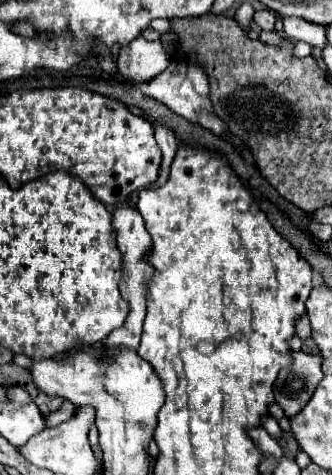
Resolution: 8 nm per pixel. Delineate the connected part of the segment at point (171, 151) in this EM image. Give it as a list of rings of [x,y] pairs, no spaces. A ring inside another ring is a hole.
[[[156,123],[156,141],[162,149],[162,167],[160,167],[160,175],[158,175],[158,181],[150,187],[160,187],[166,183],[166,177],[168,177],[168,171],[170,171],[170,163],[176,155],[176,149],[178,149],[178,139],[174,135],[174,131],[168,127],[168,125],[162,125],[162,123]]]

